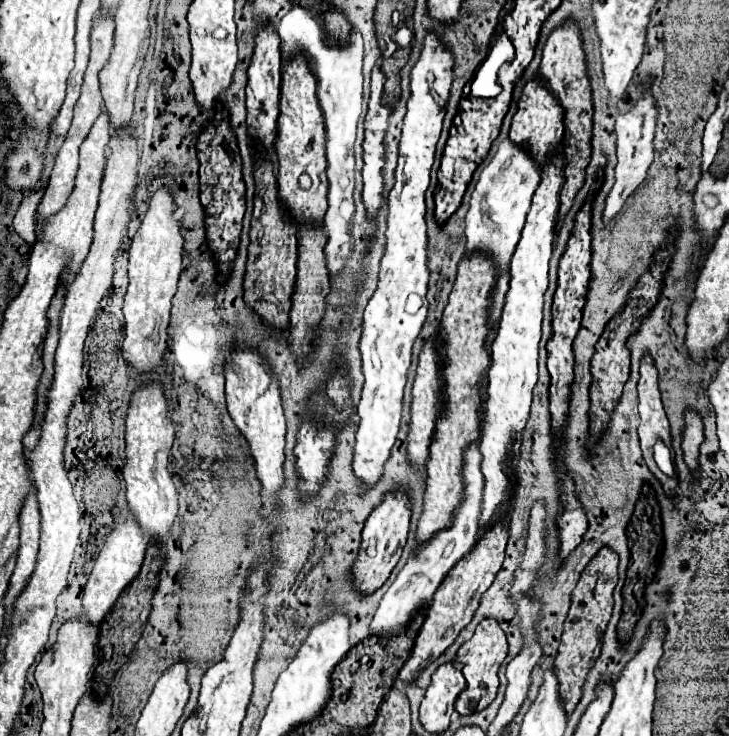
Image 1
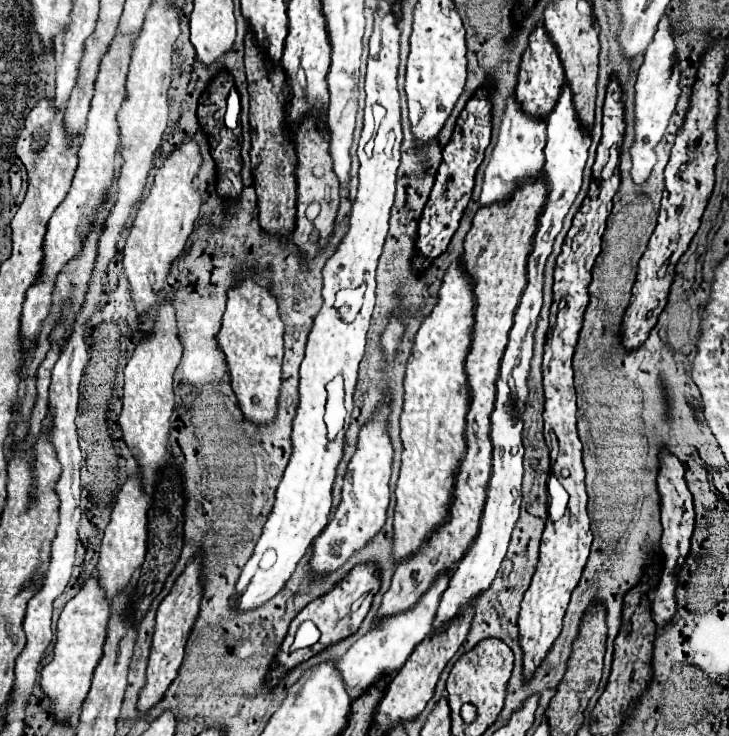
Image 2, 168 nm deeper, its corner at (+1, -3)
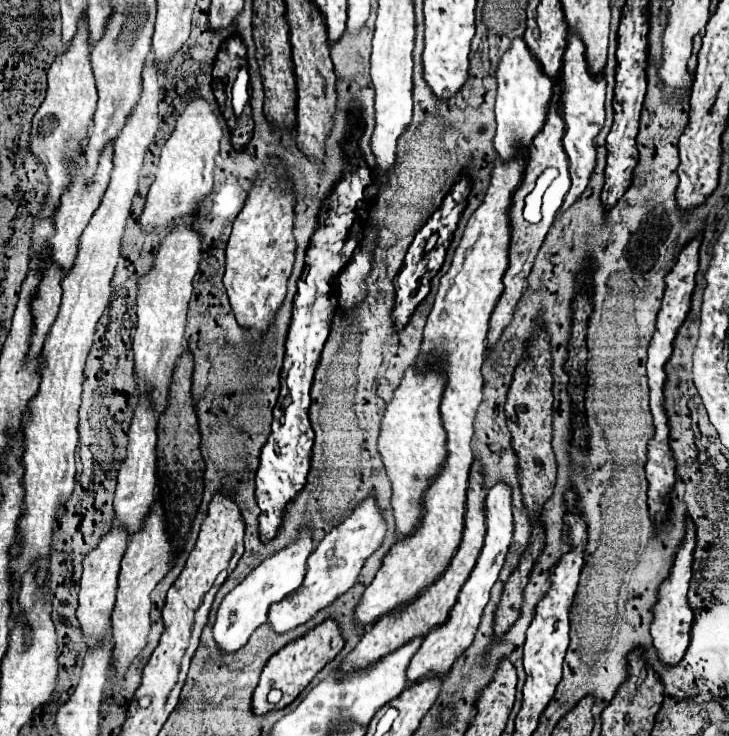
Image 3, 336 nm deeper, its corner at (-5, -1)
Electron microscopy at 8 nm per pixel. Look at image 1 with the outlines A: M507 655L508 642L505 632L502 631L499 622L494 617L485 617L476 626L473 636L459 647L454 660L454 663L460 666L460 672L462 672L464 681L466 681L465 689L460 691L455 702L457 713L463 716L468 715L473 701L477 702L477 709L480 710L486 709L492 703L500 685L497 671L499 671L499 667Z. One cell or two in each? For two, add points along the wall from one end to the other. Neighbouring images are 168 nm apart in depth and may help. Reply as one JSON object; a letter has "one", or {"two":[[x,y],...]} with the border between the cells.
{"A":"one"}

